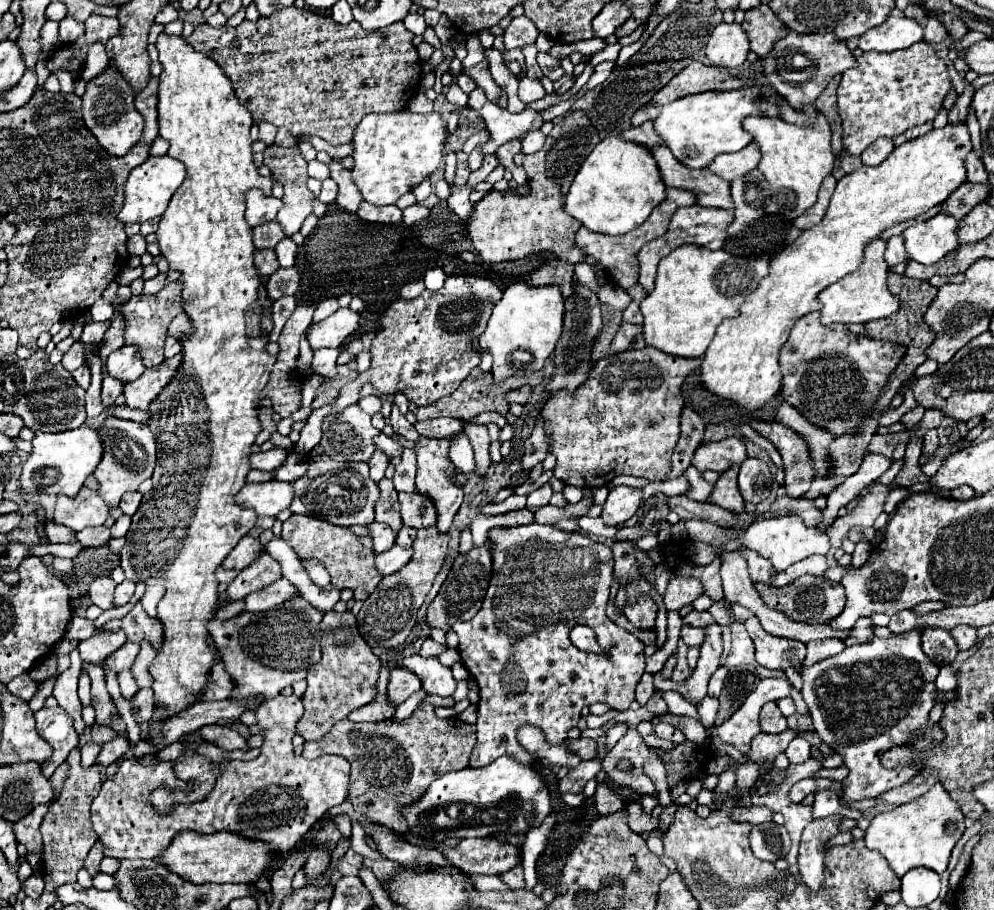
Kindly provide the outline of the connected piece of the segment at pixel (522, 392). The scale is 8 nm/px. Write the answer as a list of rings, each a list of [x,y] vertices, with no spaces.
[[[522,386],[522,388],[516,388],[516,390],[510,390],[506,394],[506,402],[518,402],[518,404],[526,404],[528,398],[530,398],[530,392],[532,388],[530,386]]]

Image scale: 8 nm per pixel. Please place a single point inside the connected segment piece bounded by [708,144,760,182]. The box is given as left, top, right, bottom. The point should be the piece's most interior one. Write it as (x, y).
(728, 166)

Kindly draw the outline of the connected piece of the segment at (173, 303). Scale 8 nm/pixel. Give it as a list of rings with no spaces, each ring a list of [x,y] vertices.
[[[170,282],[170,286],[164,286],[154,296],[140,294],[140,296],[132,296],[126,304],[122,304],[124,340],[128,346],[136,346],[140,350],[140,356],[146,368],[158,366],[164,360],[164,340],[168,336],[168,326],[178,314],[184,312],[184,302],[180,292],[182,292],[182,284]]]

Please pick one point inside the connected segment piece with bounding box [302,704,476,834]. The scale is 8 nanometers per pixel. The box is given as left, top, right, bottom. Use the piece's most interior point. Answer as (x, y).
(392, 763)

